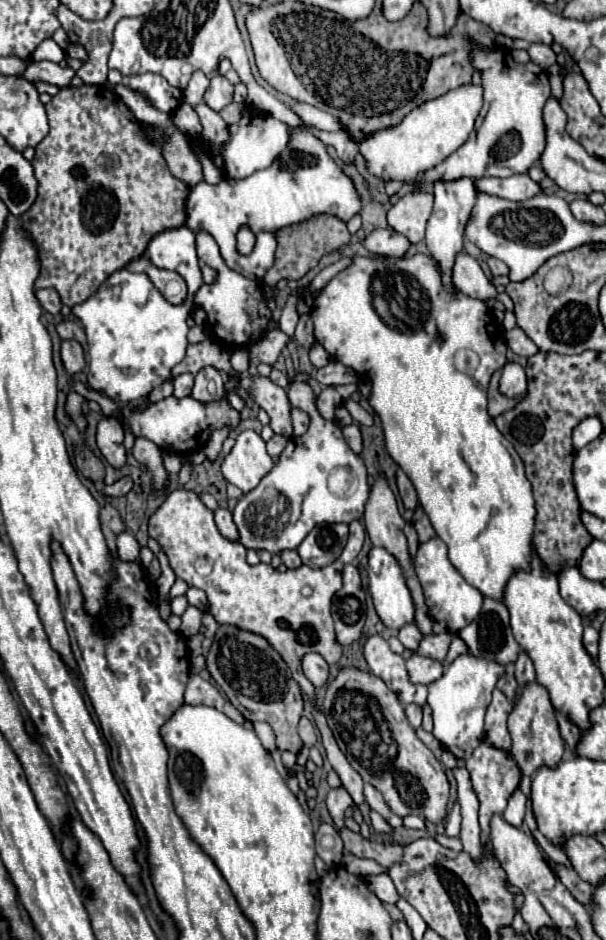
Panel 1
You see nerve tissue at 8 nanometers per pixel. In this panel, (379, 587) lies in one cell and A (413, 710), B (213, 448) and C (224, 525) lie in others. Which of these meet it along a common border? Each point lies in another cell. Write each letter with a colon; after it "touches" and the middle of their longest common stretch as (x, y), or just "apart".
A: apart
B: apart
C: apart

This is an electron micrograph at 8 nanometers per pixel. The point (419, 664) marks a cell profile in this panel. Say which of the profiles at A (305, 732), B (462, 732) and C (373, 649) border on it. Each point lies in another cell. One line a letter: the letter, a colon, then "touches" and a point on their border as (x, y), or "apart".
A: apart
B: touches (438, 678)
C: touches (409, 677)

